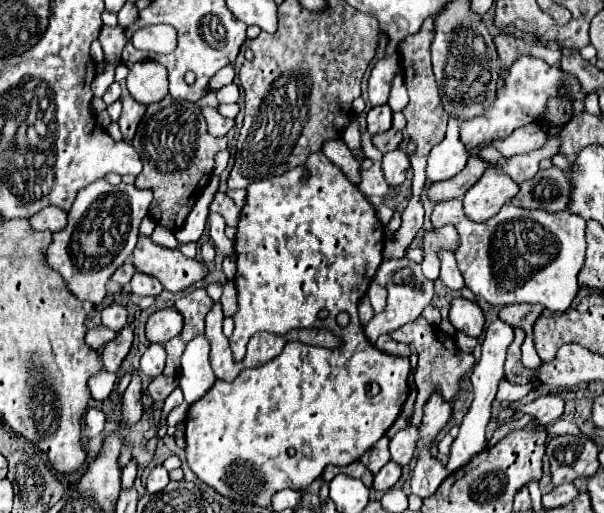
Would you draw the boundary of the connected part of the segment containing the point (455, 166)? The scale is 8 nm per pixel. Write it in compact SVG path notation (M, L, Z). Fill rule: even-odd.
M451 115L445 139L431 149L429 163L427 163L427 177L429 179L455 177L459 171L463 171L469 157L471 157L469 149L459 141L457 117Z

